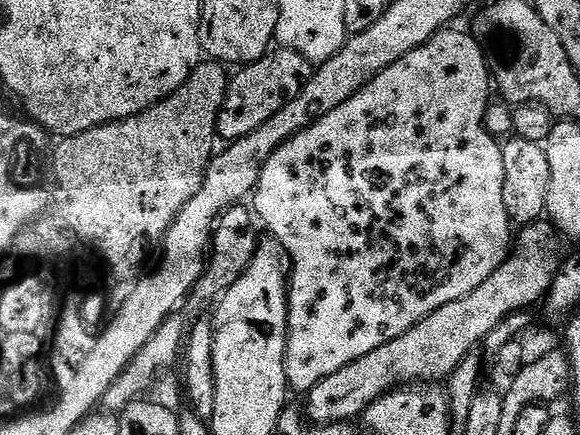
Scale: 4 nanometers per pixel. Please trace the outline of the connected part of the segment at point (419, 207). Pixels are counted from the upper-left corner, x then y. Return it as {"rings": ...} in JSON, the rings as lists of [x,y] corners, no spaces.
{"rings":[[[445,29],[441,31],[430,42],[423,43],[418,49],[406,53],[406,57],[394,61],[394,65],[382,69],[382,73],[378,73],[378,77],[374,77],[374,81],[370,81],[358,94],[350,97],[350,101],[338,105],[338,109],[326,113],[314,125],[310,125],[302,133],[298,133],[297,135],[293,135],[292,138],[287,139],[272,154],[270,161],[264,163],[264,168],[260,170],[260,179],[256,183],[254,192],[254,200],[256,199],[254,215],[262,224],[263,230],[265,227],[268,230],[265,232],[271,238],[277,239],[282,245],[282,249],[286,249],[290,264],[290,278],[288,281],[288,344],[284,350],[284,368],[286,369],[288,386],[293,392],[300,391],[300,393],[306,393],[310,389],[314,389],[314,385],[318,385],[318,381],[330,377],[330,373],[338,373],[338,369],[346,369],[346,365],[350,365],[350,361],[358,361],[358,357],[366,357],[366,353],[374,353],[374,349],[378,349],[382,345],[386,345],[390,341],[402,337],[402,333],[406,333],[411,327],[418,325],[430,313],[442,309],[442,305],[446,305],[450,301],[458,301],[462,297],[474,293],[474,289],[478,289],[478,285],[482,285],[482,281],[486,281],[486,277],[490,277],[490,273],[494,273],[494,269],[498,269],[508,260],[514,242],[514,227],[506,213],[506,201],[502,201],[502,181],[504,180],[502,153],[504,149],[498,142],[497,136],[491,135],[484,124],[484,118],[488,112],[488,104],[490,102],[490,96],[488,96],[488,87],[490,91],[490,68],[484,54],[484,48],[476,42],[471,34],[465,33],[463,35],[460,31],[452,30]]]}

